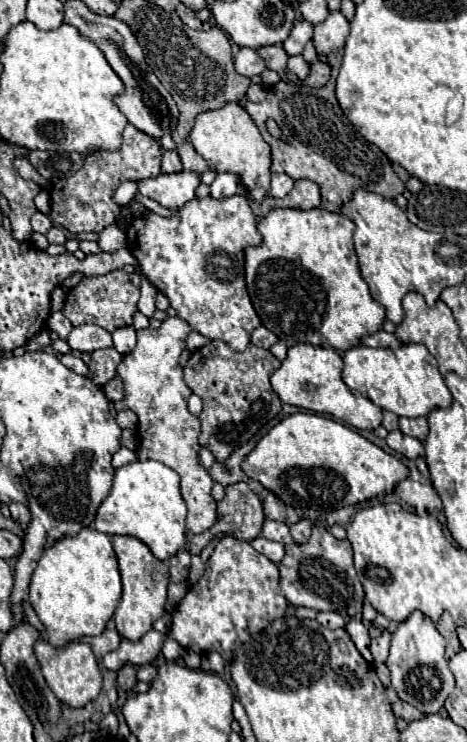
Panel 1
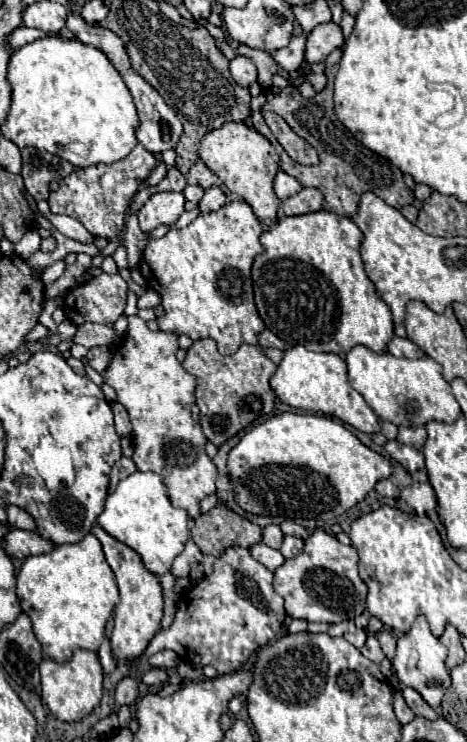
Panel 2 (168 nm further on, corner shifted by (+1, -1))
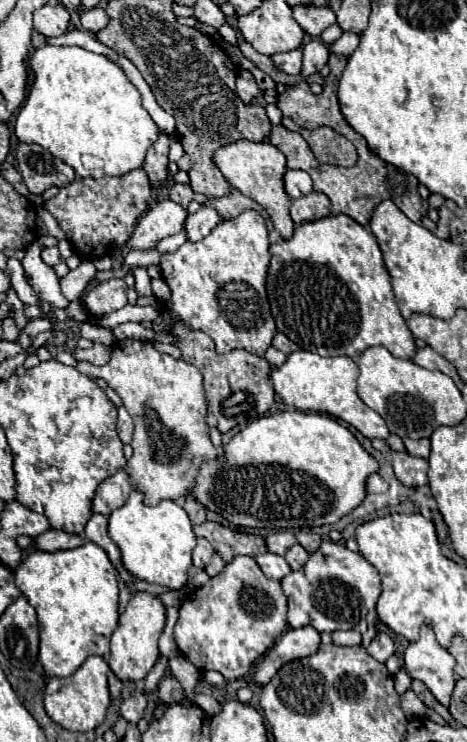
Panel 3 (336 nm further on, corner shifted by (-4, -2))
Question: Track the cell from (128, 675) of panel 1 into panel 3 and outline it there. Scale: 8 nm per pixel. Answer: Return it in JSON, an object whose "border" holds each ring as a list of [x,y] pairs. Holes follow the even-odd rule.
{"border":[[[135,691],[121,703],[121,717],[129,723],[137,723],[143,717],[145,707],[147,707],[145,695],[141,691]]]}

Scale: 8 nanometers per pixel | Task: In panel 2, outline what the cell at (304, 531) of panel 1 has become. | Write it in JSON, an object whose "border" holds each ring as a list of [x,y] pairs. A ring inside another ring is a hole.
{"border":[[[286,536],[280,552],[284,554],[284,558],[292,558],[292,556],[300,554],[302,548],[304,548],[304,540],[302,538],[298,538],[298,536]]]}

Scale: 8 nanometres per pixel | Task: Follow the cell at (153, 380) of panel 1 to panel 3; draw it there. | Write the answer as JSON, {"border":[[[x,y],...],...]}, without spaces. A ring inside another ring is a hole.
{"border":[[[133,339],[117,341],[107,365],[95,367],[79,361],[75,369],[89,379],[103,377],[119,393],[123,407],[133,417],[133,457],[123,471],[129,475],[131,487],[143,493],[143,503],[155,505],[163,499],[185,499],[195,483],[199,465],[219,455],[209,439],[209,425],[205,423],[207,399],[201,371],[181,359],[159,353],[149,341]]]}

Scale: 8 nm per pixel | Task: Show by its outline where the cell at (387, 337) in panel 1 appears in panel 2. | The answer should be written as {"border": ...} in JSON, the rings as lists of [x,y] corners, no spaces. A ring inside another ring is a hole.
{"border":[[[394,336],[388,342],[386,352],[394,354],[394,356],[406,356],[406,358],[422,358],[424,356],[424,352],[414,342],[410,342],[408,338],[398,338],[398,336]]]}

